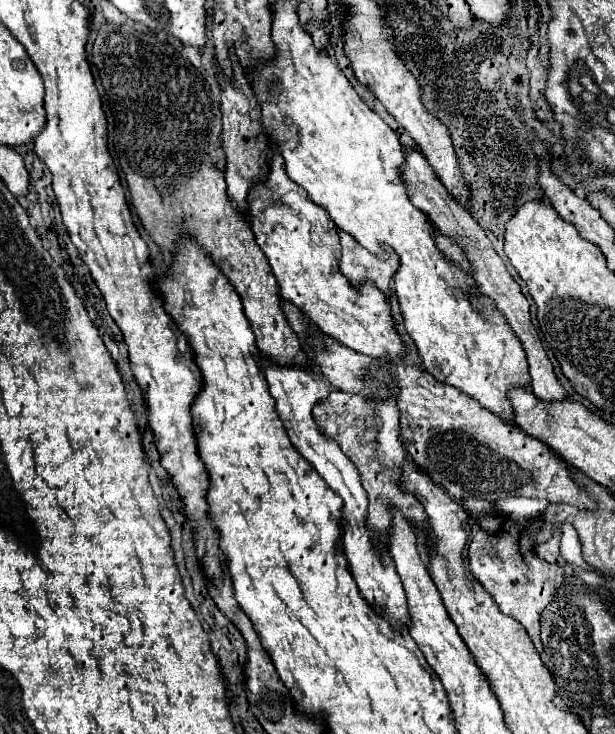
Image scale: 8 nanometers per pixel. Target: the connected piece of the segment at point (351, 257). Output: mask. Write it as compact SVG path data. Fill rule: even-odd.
M339 232L339 242L341 242L341 256L339 256L339 268L341 272L349 278L351 284L359 286L361 282L373 280L381 292L387 294L391 292L393 284L393 274L399 268L399 258L391 248L385 248L387 258L377 258L369 250L365 250L351 234Z

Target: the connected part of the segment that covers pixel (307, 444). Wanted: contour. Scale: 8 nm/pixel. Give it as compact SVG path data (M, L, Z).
M265 362L265 376L269 382L271 396L277 402L277 410L281 412L281 420L285 424L285 430L289 432L289 438L293 446L305 456L313 468L325 478L325 482L333 488L343 498L343 508L341 508L341 522L343 522L343 544L345 544L345 554L351 566L351 574L363 594L363 598L379 608L381 616L391 624L395 632L405 632L411 626L411 614L407 606L407 596L403 590L403 584L399 580L399 574L395 570L395 564L391 556L377 556L377 550L381 550L381 544L373 544L373 532L367 528L367 492L361 486L359 474L353 468L353 462L333 444L325 434L317 430L317 424L313 420L313 406L323 402L325 396L331 392L331 384L325 382L321 376L321 370L317 370L317 364L311 362L311 366L275 366Z

